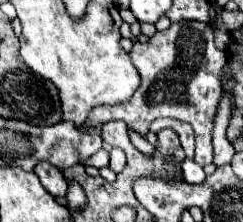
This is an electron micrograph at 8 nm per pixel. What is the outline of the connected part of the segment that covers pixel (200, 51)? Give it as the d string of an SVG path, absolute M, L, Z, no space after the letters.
M179 22L171 24L169 30L157 32L149 42L141 44L135 42L129 58L139 72L141 84L135 94L121 104L115 106L101 106L93 108L87 116L87 124L105 124L109 120L123 120L129 128L137 130L139 134L149 132L149 124L161 116L175 116L183 118L185 122L193 124L195 138L197 138L197 152L195 162L205 166L213 162L213 122L217 114L217 106L221 102L219 94L219 74L225 64L225 52L215 46L213 28L203 22Z

